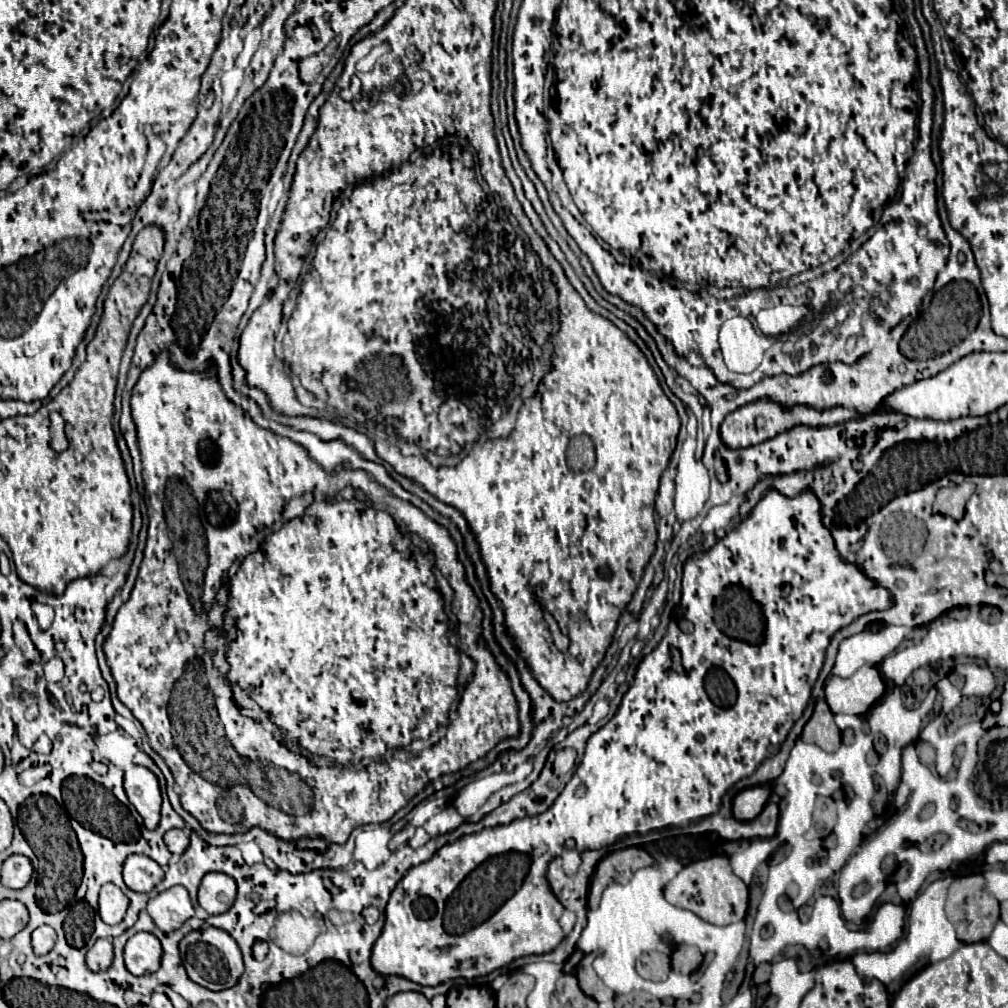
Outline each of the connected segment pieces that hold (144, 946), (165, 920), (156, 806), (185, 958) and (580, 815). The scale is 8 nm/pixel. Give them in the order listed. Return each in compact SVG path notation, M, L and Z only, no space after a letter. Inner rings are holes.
M136 932L124 946L124 962L130 974L142 976L160 968L160 940L150 932Z
M172 886L148 902L148 914L162 932L172 932L194 916L194 906L184 886Z
M130 766L124 772L124 790L128 800L136 806L138 814L144 818L146 828L156 828L160 822L160 786L154 772L144 766Z
M204 926L200 930L194 930L190 934L186 934L180 940L180 956L182 956L182 964L186 968L186 974L192 982L218 992L218 990L226 990L236 986L238 978L244 972L244 964L242 964L242 954L240 948L236 944L236 940L220 930L220 928L212 928L212 926Z
M768 490L760 498L760 502L752 508L752 512L734 530L730 530L724 538L720 538L710 550L706 550L702 554L694 554L694 556L690 556L684 562L682 598L680 598L680 610L682 612L680 614L694 624L694 632L692 634L684 634L684 632L680 632L676 620L674 618L670 620L668 630L666 630L664 638L660 640L660 644L648 656L644 656L642 662L638 664L636 674L634 674L634 682L630 684L628 692L624 694L624 698L622 698L622 702L618 706L618 712L598 732L594 732L588 738L584 758L580 760L574 776L570 778L566 788L560 792L560 796L554 800L554 804L546 812L530 816L530 818L512 820L506 826L484 828L484 830L480 830L476 834L462 836L462 838L454 840L452 844L444 844L440 850L434 852L434 856L430 860L426 860L426 862L422 862L418 866L412 866L408 870L408 874L396 884L396 888L394 888L394 892L390 896L390 902L386 906L386 922L384 922L382 934L374 942L374 948L372 948L372 968L376 972L386 974L386 976L390 976L390 974L402 976L402 978L412 980L412 982L422 984L422 986L436 986L436 984L442 984L442 982L454 980L454 978L486 976L486 974L498 970L498 968L510 964L516 958L530 956L530 954L546 954L546 952L554 950L564 940L564 932L562 932L562 928L558 924L558 920L560 920L560 916L564 912L564 906L552 896L552 892L548 888L546 868L548 868L548 862L552 858L560 856L562 842L566 838L575 840L575 848L579 852L602 850L602 848L608 848L608 846L616 844L622 836L628 836L628 834L634 834L634 832L636 834L648 834L650 830L662 830L662 828L668 828L668 826L686 826L688 822L696 822L700 818L712 816L712 814L716 814L720 810L722 796L728 792L730 786L734 786L738 780L750 776L768 756L774 756L780 750L780 744L786 740L788 732L792 730L794 722L802 716L802 712L804 712L804 708L806 708L806 704L810 700L810 690L812 690L812 686L814 686L814 682L816 682L816 678L818 678L818 674L822 670L826 648L828 648L832 636L840 628L844 628L852 620L856 620L858 616L864 616L864 614L874 612L874 610L886 610L894 602L892 594L884 586L876 584L872 578L868 578L856 564L844 562L838 556L836 544L832 540L832 534L822 522L820 506L822 504L820 504L820 500L816 498L816 494L812 490L804 490L796 498L788 498L788 496L780 494L778 490ZM734 584L736 586L740 584L742 592L732 592L728 596L726 590L728 590L728 586L734 586ZM740 594L752 594L752 598L758 602L756 610L752 610L748 606L740 606ZM670 648L678 648L680 650L684 674L678 674L678 672L670 670L670 660L668 660L668 650ZM580 784L584 784L584 796L576 796L576 788Z

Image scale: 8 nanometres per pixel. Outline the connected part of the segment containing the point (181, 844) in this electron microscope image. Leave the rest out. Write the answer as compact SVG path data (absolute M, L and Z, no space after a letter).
M168 830L168 832L164 834L164 842L166 842L168 850L170 850L172 854L178 854L178 856L184 854L186 848L188 848L188 844L190 844L188 836L184 834L184 830Z

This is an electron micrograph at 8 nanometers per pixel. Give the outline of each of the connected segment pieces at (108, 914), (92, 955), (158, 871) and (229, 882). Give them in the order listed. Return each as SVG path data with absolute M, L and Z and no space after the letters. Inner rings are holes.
M104 884L100 890L100 916L106 924L120 924L128 908L128 898L114 884Z
M96 940L96 944L86 954L86 964L92 972L106 970L112 964L112 942L110 940Z
M132 854L124 862L124 882L134 892L150 892L162 876L162 868L148 856Z
M208 872L198 890L198 902L208 914L226 912L236 898L236 882L222 872Z

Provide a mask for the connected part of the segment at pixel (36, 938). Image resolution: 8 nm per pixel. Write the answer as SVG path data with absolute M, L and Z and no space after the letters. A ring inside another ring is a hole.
M40 926L40 928L36 928L36 930L32 932L34 954L44 954L44 952L48 952L48 950L54 946L54 938L56 938L56 934L54 934L54 930L52 930L50 926ZM36 944L38 944L38 948L36 948Z

